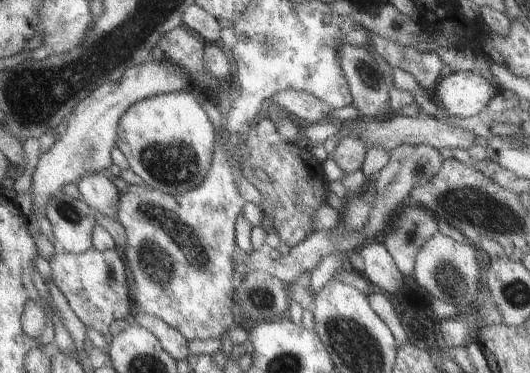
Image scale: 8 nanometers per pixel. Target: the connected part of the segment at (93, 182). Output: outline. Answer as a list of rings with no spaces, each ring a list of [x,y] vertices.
[[[84,174],[75,184],[82,195],[82,201],[94,212],[109,218],[115,217],[120,192],[103,174]]]

